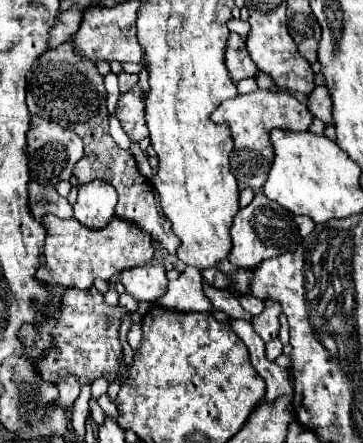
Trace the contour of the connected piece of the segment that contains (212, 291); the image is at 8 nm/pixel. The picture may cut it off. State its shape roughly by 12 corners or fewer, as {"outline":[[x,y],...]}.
{"outline":[[210,284],[204,294],[214,310],[226,312],[230,318],[252,322],[240,302]]}

